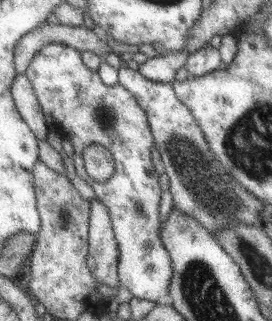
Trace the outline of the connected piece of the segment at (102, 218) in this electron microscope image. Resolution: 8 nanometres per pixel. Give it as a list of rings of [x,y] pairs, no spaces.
[[[100,200],[90,202],[90,228],[88,228],[88,270],[110,288],[118,288],[118,242],[114,238],[112,220]]]

